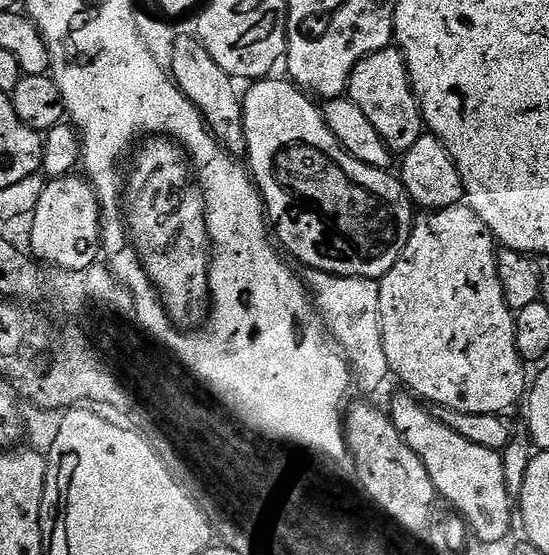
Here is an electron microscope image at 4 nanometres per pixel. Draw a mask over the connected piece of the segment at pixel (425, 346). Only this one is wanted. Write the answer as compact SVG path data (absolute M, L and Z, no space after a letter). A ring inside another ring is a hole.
M460 202L448 208L436 208L424 211L414 217L411 225L411 233L390 270L378 281L380 288L379 322L380 332L383 335L385 355L388 359L388 366L397 378L404 384L404 389L410 390L420 401L431 406L457 410L465 414L507 414L512 410L515 403L524 399L529 388L529 372L525 369L525 362L520 358L519 351L515 345L515 318L516 313L512 312L507 305L507 299L501 286L499 267L497 266L497 241L491 235L491 231L477 218L473 209L467 207L466 203Z

